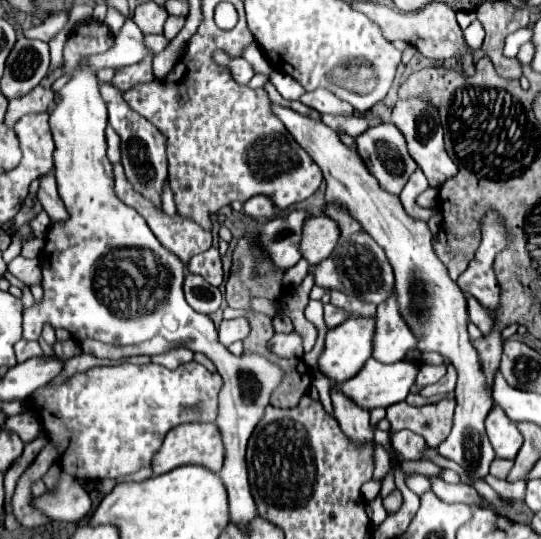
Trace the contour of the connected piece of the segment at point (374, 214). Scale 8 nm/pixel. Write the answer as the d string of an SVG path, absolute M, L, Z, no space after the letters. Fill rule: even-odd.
M275 104L273 112L277 112L277 118L293 134L297 144L313 158L313 162L319 164L327 182L325 200L339 200L353 214L353 218L363 224L363 228L375 238L375 242L385 248L385 254L395 272L395 290L399 288L397 294L399 312L405 324L419 338L417 348L421 352L431 350L439 352L441 356L449 358L449 362L455 366L457 370L455 420L451 434L439 446L439 454L443 454L449 460L455 460L469 472L469 476L481 480L483 476L487 476L489 464L495 460L495 452L489 444L483 426L485 416L493 408L493 396L491 396L493 388L491 384L487 384L477 350L473 348L467 332L469 324L467 296L461 292L457 282L449 278L445 264L437 258L431 244L433 234L427 222L417 218L413 220L413 216L405 212L401 200L379 186L379 182L367 170L359 152L355 148L345 146L339 140L337 132L333 132L321 120L305 118L289 108L281 108Z

